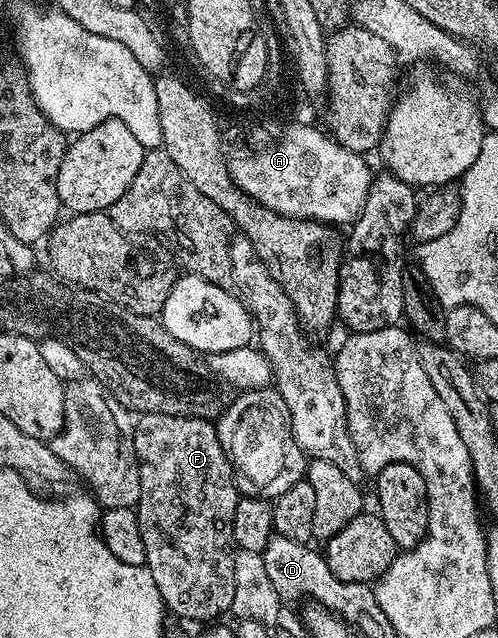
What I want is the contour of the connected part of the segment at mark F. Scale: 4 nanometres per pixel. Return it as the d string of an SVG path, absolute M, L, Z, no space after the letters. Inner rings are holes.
M145 412L135 421L134 450L136 461L140 463L140 500L134 506L138 520L138 531L142 536L145 546L145 565L148 572L154 578L154 586L158 586L160 601L165 609L172 612L181 621L184 620L208 620L206 622L219 621L223 612L227 613L234 602L234 541L232 539L232 519L234 518L234 506L238 499L238 484L234 479L232 461L228 459L228 453L220 445L220 435L216 432L215 423L211 420L202 420L197 416L175 416L174 414L162 414L161 412Z

